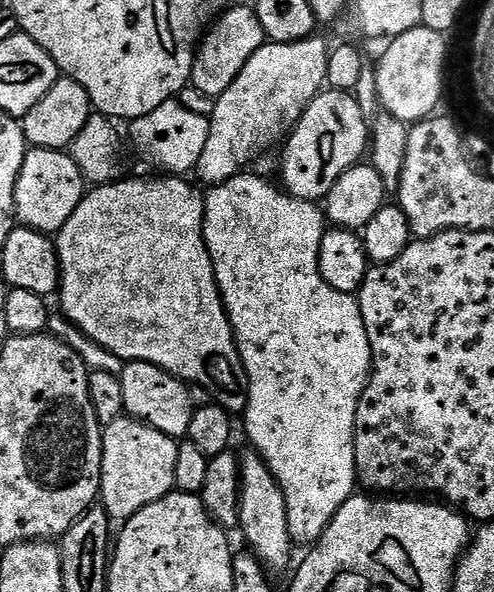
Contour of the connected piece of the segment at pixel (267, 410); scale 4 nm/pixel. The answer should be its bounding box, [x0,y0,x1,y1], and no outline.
[204,175,372,547]

